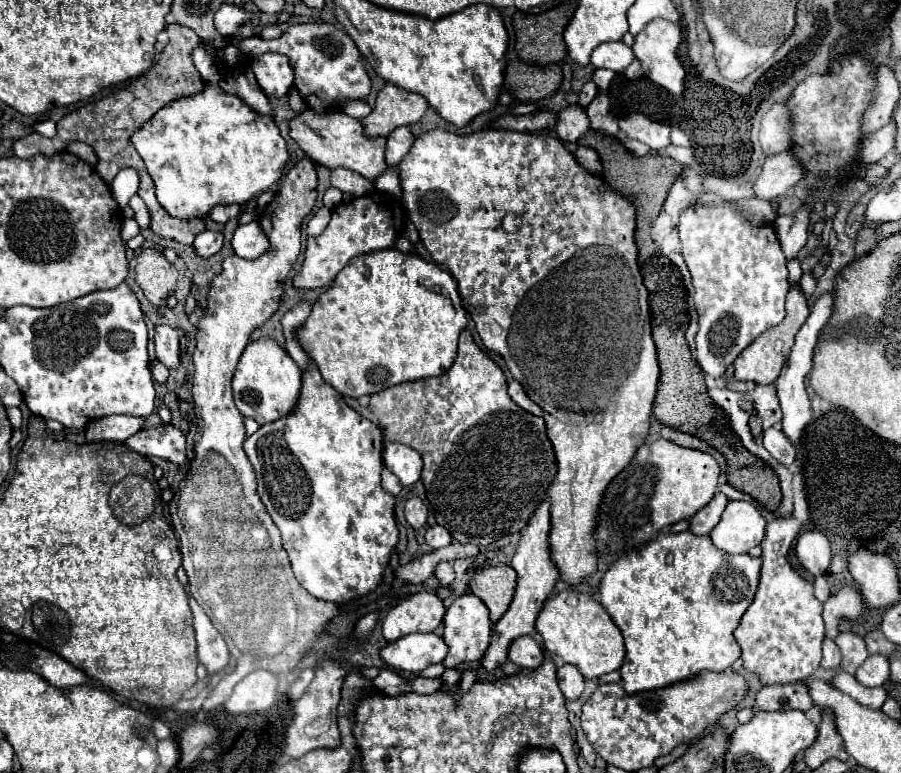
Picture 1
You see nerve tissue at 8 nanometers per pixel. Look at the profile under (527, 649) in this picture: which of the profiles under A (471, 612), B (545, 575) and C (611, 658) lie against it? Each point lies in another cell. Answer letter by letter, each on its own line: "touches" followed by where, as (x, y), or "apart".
A: apart
B: touches (516, 639)
C: touches (541, 643)

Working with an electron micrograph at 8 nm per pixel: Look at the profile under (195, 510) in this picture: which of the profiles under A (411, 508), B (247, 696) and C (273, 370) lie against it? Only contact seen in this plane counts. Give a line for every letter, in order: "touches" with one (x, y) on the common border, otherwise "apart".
A: apart
B: touches (261, 669)
C: touches (231, 383)

